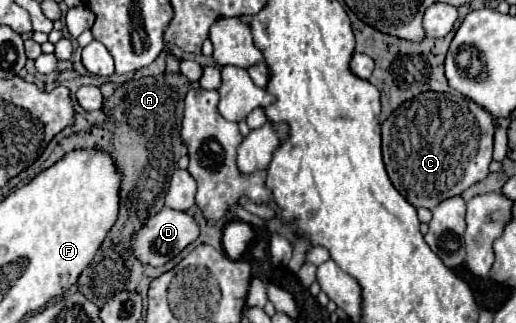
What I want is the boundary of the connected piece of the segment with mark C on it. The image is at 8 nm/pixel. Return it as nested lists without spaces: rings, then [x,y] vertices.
[[[434,93],[418,95],[402,103],[384,123],[382,123],[382,155],[386,173],[396,187],[396,191],[414,207],[434,209],[440,201],[462,195],[470,185],[486,179],[488,165],[492,161],[492,137],[494,123],[492,115],[478,107],[474,101],[458,93]]]

